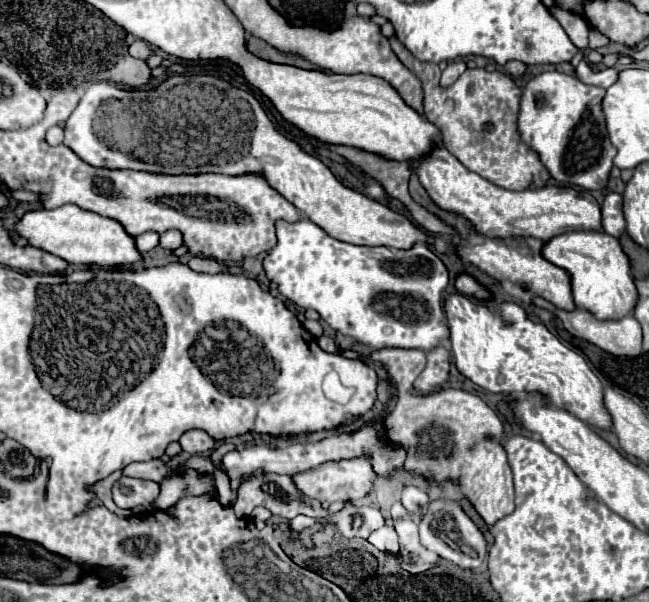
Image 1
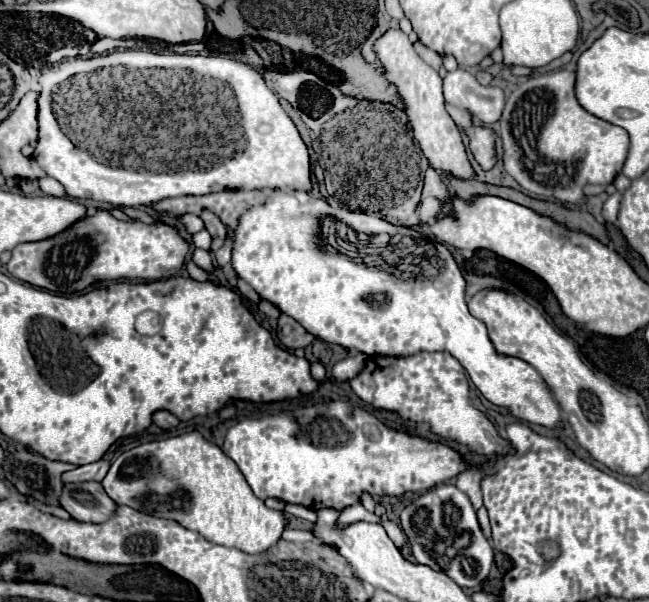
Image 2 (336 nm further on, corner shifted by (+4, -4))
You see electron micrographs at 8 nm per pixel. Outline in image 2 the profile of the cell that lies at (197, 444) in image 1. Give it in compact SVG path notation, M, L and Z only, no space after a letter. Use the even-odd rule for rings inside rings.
M156 412L154 414L154 424L158 428L162 428L162 430L172 430L172 428L176 428L180 424L180 420L176 416L172 416L170 412Z

